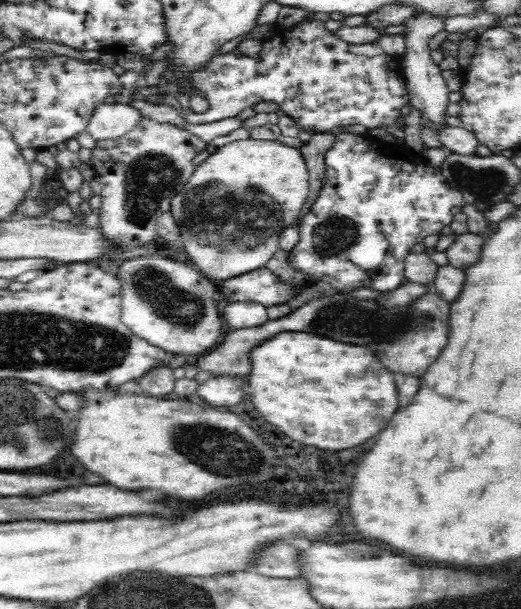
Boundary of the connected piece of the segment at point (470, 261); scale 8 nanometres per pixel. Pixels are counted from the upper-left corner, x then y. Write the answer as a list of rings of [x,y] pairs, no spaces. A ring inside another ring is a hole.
[[[475,233],[456,235],[454,243],[446,250],[450,265],[467,270],[480,261],[486,237]]]

